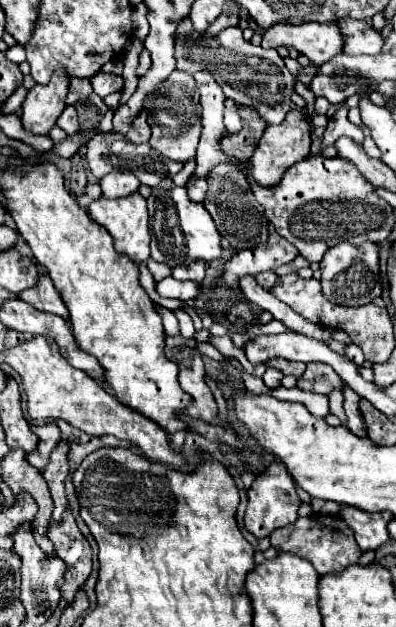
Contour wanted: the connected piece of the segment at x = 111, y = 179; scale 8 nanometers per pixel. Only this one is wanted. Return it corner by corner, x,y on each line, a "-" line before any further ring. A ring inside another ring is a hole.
109,173
101,179
103,197
119,199
135,193
139,189
139,179
133,173

